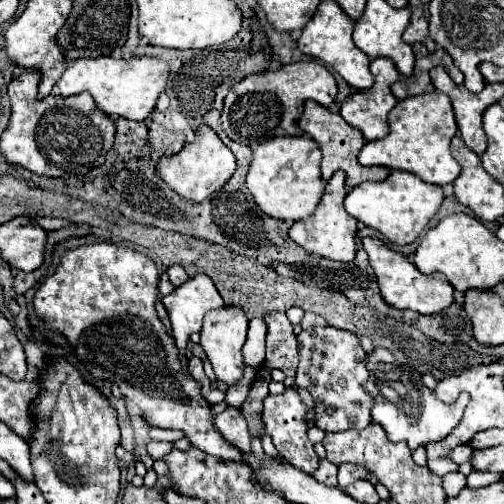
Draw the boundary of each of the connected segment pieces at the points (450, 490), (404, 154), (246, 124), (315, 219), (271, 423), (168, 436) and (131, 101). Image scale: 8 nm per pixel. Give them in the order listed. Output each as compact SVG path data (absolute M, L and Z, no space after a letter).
M448 473L442 477L442 487L448 497L456 497L466 487L466 477L462 473Z
M440 91L408 97L396 103L396 107L390 111L390 133L384 139L370 141L360 151L360 165L382 165L388 169L408 171L418 175L426 183L434 185L446 185L452 183L462 167L450 153L450 141L456 135L456 119L450 105L448 95Z
M300 61L282 65L278 71L264 71L250 75L236 83L226 99L222 109L222 127L226 135L242 145L262 143L280 135L304 135L298 127L304 101L316 101L324 107L336 99L336 79L334 75L318 61Z
M336 171L332 175L332 179L326 183L326 191L316 207L316 211L306 217L306 219L300 219L296 221L288 235L294 243L298 243L302 249L306 249L308 253L314 253L314 255L320 255L320 257L326 257L326 259L334 259L334 261L340 261L340 263L348 263L356 257L356 219L350 217L342 205L344 197L346 197L346 187L344 187L344 179L346 179L346 173L342 171Z
M284 389L284 393L268 395L264 399L262 419L264 419L266 431L272 435L272 443L278 449L278 453L282 457L286 457L290 463L298 465L302 471L314 473L318 469L320 459L318 459L318 455L314 451L314 445L308 439L308 421L306 421L308 413L310 413L310 409L306 407L306 403L302 403L298 393L294 389Z
M150 429L148 435L150 435L154 441L176 441L176 439L184 437L184 433L178 433L178 431L166 431L166 429Z
M156 57L78 59L66 67L62 77L54 85L54 93L60 97L70 97L70 95L88 91L94 97L96 107L102 113L106 113L108 117L124 117L130 121L144 121L154 111L158 95L166 87L168 71L170 71L170 67L166 65L166 61L156 59Z

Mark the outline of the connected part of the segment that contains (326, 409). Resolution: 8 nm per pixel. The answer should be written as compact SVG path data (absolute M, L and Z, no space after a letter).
M314 327L298 335L300 363L296 369L296 385L310 391L314 397L316 425L324 431L364 429L370 419L370 395L364 391L366 383L366 351L354 333L338 327Z

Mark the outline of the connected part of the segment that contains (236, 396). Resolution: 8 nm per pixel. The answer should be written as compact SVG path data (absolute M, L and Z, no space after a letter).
M246 366L244 368L244 375L242 376L242 379L240 379L236 385L232 385L232 387L228 387L227 389L225 401L229 406L236 408L241 407L248 396L250 387L252 386L255 378L256 374L254 369L250 366Z

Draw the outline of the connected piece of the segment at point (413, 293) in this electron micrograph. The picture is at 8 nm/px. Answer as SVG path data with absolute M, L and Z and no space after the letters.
M366 237L366 239L362 239L362 243L364 243L364 249L368 253L370 265L376 273L380 293L388 305L392 305L396 309L412 309L412 311L422 313L422 315L442 313L444 309L448 309L452 305L454 289L442 277L426 277L424 273L418 273L418 269L404 255L388 249L376 237Z

